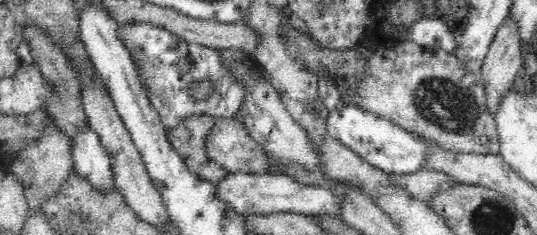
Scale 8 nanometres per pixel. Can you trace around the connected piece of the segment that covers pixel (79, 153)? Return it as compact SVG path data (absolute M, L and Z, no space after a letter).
M88 123L73 137L71 152L73 171L84 177L95 191L116 190L109 154Z

